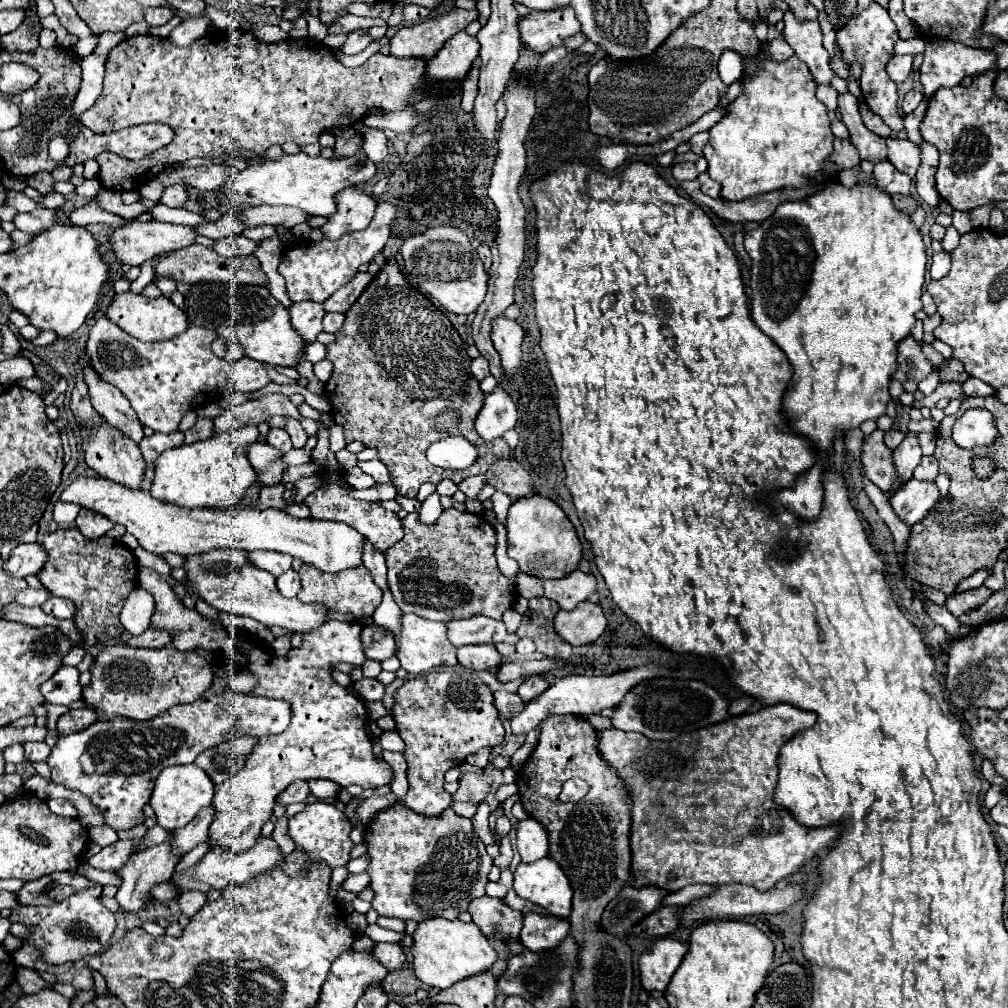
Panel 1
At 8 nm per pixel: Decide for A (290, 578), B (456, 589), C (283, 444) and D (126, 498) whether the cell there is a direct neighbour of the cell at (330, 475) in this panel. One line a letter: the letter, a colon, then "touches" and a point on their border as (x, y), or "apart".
A: apart
B: touches (400, 539)
C: apart
D: touches (342, 522)

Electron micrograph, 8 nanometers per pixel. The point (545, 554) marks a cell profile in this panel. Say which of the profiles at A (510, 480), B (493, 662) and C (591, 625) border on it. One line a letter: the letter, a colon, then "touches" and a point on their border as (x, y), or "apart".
A: touches (523, 496)
B: apart
C: apart

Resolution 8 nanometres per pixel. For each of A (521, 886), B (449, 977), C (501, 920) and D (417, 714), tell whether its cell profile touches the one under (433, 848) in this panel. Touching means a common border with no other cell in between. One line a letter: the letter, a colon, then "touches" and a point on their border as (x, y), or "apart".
A: apart
B: touches (439, 917)
C: touches (472, 899)
D: touches (422, 813)

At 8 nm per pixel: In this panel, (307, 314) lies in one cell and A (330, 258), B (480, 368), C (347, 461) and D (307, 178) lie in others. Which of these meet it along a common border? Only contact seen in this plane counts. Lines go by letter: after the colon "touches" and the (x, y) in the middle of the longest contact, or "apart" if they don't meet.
A: touches (308, 300)
B: apart
C: apart
D: apart

